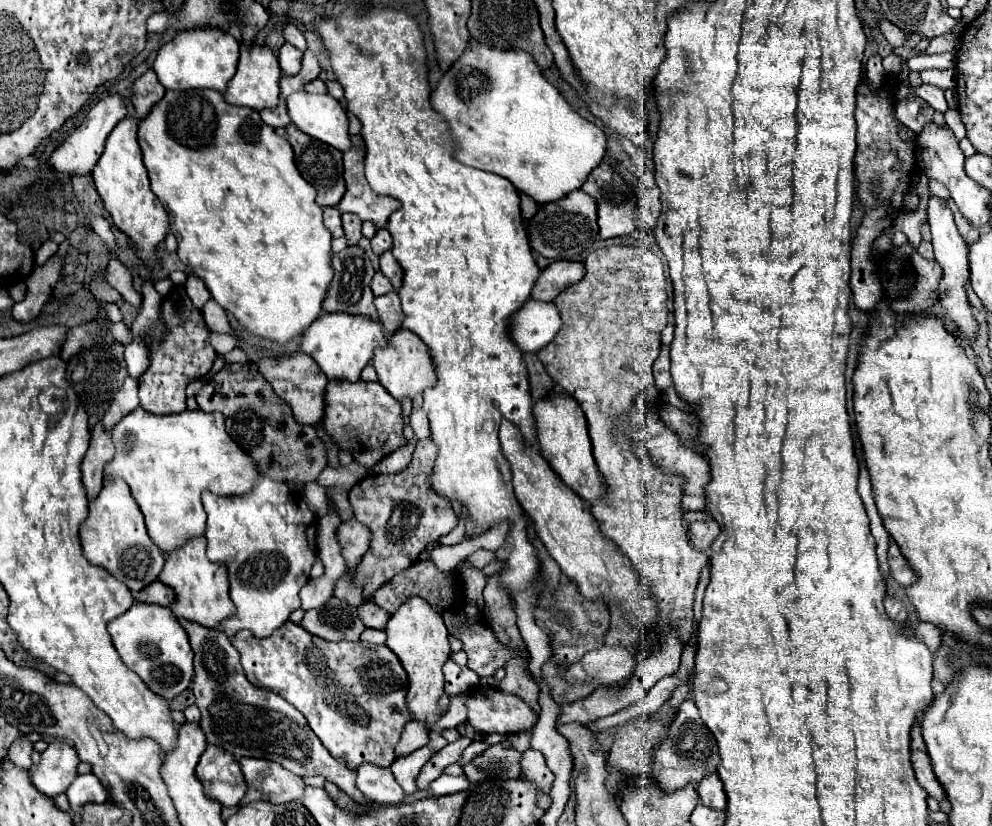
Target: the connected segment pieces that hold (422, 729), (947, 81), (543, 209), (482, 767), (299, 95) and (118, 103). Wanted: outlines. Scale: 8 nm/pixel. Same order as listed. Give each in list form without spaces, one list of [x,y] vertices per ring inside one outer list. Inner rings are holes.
[[[410,721],[404,727],[404,733],[402,733],[402,739],[396,747],[396,753],[398,753],[398,757],[404,755],[404,753],[412,753],[412,751],[424,747],[426,743],[428,743],[428,725],[426,725],[426,721]]]
[[[929,69],[920,72],[921,80],[924,84],[932,84],[943,90],[955,89],[956,70],[954,69]]]
[[[572,191],[566,197],[540,205],[538,211],[534,213],[532,219],[526,221],[526,231],[530,239],[532,251],[536,251],[542,257],[548,259],[576,259],[582,255],[586,249],[592,247],[594,239],[598,237],[598,225],[596,225],[596,201],[586,195],[584,191]],[[588,227],[590,227],[590,237],[588,237]]]
[[[502,741],[490,745],[462,769],[470,783],[484,781],[488,777],[520,777],[520,753],[514,751],[508,741]]]
[[[296,91],[286,99],[292,123],[306,135],[320,139],[340,151],[350,149],[346,109],[330,95]]]
[[[112,93],[112,95],[106,95],[104,99],[100,99],[86,115],[86,119],[82,121],[82,125],[52,153],[50,157],[50,163],[52,167],[58,171],[58,173],[68,173],[68,175],[88,175],[98,157],[102,155],[102,149],[104,149],[104,141],[106,137],[110,135],[110,131],[116,127],[118,121],[122,121],[126,117],[126,105],[124,105],[124,99],[118,95],[118,93]]]

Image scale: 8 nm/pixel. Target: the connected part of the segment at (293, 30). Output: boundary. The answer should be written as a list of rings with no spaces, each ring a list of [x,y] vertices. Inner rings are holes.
[[[288,25],[288,27],[284,29],[284,37],[286,37],[286,41],[288,41],[288,43],[292,43],[296,49],[306,51],[306,39],[304,39],[304,35],[298,31],[298,27]]]

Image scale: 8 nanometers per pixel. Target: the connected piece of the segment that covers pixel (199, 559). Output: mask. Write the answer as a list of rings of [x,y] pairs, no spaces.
[[[192,537],[182,547],[166,553],[166,565],[158,577],[174,589],[176,601],[170,607],[174,617],[192,619],[204,627],[216,627],[224,617],[234,613],[232,599],[228,597],[228,569],[222,563],[214,563],[206,557],[206,537]]]

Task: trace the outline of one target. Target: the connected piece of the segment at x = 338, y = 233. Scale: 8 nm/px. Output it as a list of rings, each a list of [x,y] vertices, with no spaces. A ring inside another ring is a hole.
[[[326,207],[324,209],[324,225],[328,227],[328,231],[332,233],[332,237],[344,237],[344,229],[342,229],[342,213],[338,207]]]

